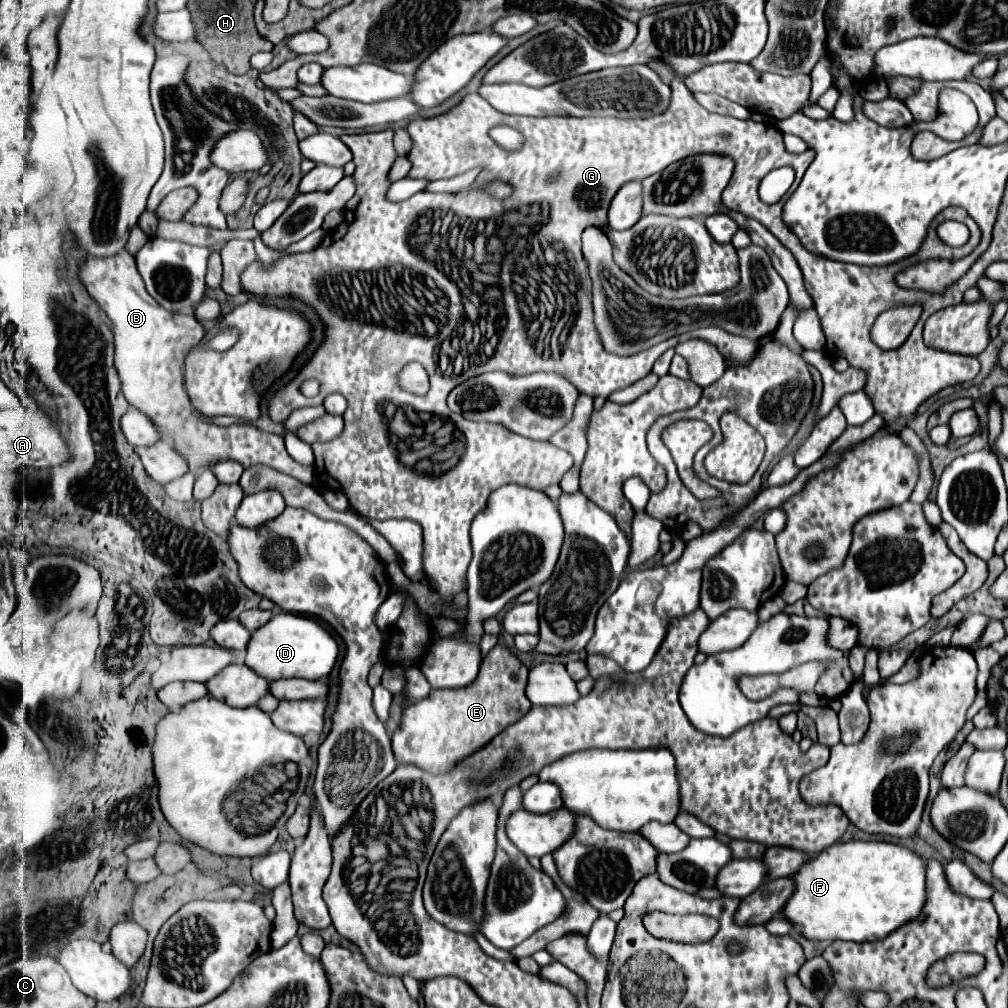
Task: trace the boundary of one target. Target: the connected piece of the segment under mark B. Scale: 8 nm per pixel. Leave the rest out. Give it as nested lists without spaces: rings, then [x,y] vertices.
[[[122,249],[118,255],[112,255],[106,259],[104,257],[86,257],[78,269],[78,277],[80,277],[82,285],[86,287],[86,291],[90,293],[90,297],[100,305],[100,309],[108,315],[108,319],[112,323],[112,331],[114,331],[114,339],[116,339],[116,369],[122,379],[122,391],[124,391],[128,403],[132,403],[136,409],[146,413],[156,423],[158,431],[164,437],[170,437],[174,441],[176,451],[188,461],[188,467],[192,473],[202,473],[214,461],[234,459],[234,461],[242,463],[244,467],[260,463],[260,465],[274,467],[276,471],[286,473],[290,477],[296,477],[302,483],[308,483],[308,485],[312,483],[314,467],[306,467],[306,465],[300,465],[294,459],[290,459],[290,455],[284,449],[282,437],[264,433],[252,425],[230,425],[230,427],[208,425],[208,423],[204,423],[202,415],[196,409],[192,409],[190,399],[184,389],[184,381],[182,381],[182,365],[184,365],[186,349],[200,343],[202,337],[206,335],[206,329],[194,315],[170,313],[160,303],[156,303],[156,299],[152,299],[152,295],[148,295],[144,281],[136,269],[134,255],[130,255],[126,249]]]

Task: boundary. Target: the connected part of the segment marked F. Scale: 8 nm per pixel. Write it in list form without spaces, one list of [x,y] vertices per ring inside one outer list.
[[[848,841],[834,843],[808,861],[796,875],[796,893],[784,907],[784,917],[802,927],[806,939],[842,939],[842,941],[880,941],[892,931],[918,919],[926,903],[926,861],[908,847],[884,841]]]

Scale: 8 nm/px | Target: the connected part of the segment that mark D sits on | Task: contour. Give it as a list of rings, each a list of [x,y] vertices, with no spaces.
[[[278,613],[270,619],[268,625],[252,633],[248,643],[246,665],[268,681],[284,677],[302,677],[302,679],[324,679],[332,673],[338,661],[338,643],[318,621],[302,614]]]

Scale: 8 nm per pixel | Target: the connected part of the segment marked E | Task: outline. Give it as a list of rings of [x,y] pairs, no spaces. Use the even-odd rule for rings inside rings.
[[[496,645],[484,659],[476,683],[462,689],[436,689],[422,701],[412,703],[400,727],[392,735],[392,751],[398,763],[418,765],[428,773],[448,773],[464,757],[488,745],[508,725],[516,723],[532,703],[526,697],[528,669],[502,645]]]

